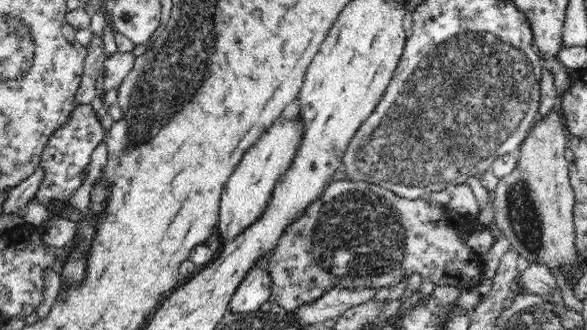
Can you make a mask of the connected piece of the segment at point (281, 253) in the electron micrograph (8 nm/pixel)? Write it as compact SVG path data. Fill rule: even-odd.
M352 180L335 181L325 189L323 197L319 197L319 201L315 201L315 204L307 209L307 213L305 213L303 217L299 217L299 221L293 222L290 227L287 228L287 233L281 237L277 249L265 259L267 275L271 276L271 295L269 295L269 300L279 304L286 312L293 312L297 311L297 309L301 309L303 305L315 303L314 301L317 298L325 295L329 290L333 289L333 287L346 287L347 289L353 289L353 287L378 287L378 289L381 290L382 287L395 285L405 273L406 275L422 273L423 277L430 277L437 285L452 285L454 288L463 287L463 289L474 289L482 279L481 255L473 252L467 245L464 245L464 241L462 241L469 236L468 233L465 233L463 226L469 223L471 219L471 216L458 214L445 205L428 202L425 197L409 200L398 197L393 191L376 184L371 184L370 182Z

